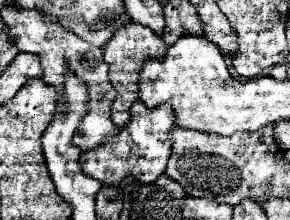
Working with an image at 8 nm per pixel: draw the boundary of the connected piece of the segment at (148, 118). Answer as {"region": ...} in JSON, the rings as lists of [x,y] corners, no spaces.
{"region":[[[138,99],[130,109],[130,121],[124,127],[120,127],[118,133],[114,137],[110,137],[110,141],[80,153],[80,167],[86,175],[90,175],[92,179],[98,179],[102,185],[118,185],[118,183],[122,183],[124,177],[134,177],[140,183],[154,183],[156,177],[164,173],[166,161],[172,153],[172,145],[170,145],[170,137],[168,137],[172,127],[174,127],[174,113],[172,113],[172,107],[168,103],[158,105],[154,109],[148,109],[144,105],[144,101]]]}

